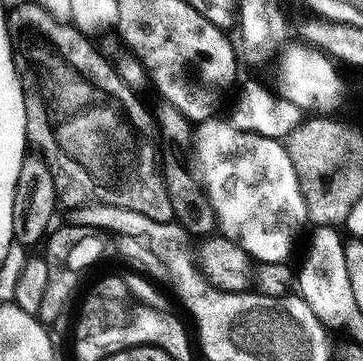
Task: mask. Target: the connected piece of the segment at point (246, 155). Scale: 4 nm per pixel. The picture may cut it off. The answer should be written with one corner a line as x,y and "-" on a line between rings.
210,118
200,121
192,129
191,132
191,149
193,148
193,164
191,160
191,172
195,177
200,189
204,192
206,199
209,200
209,206
217,219
217,228
220,235
225,236
229,240
235,241
242,250
245,251
249,258
254,261
265,264
283,264
290,258
289,251
293,248
293,239
304,230
305,224
310,223
309,215
307,214
307,202
303,198
303,194
299,190
299,182
295,174
295,168
291,166
291,158
285,150
284,143
280,139
273,139
271,137
261,136
257,132
249,132
243,129
237,129
235,125
231,124
228,119
217,120
218,118

